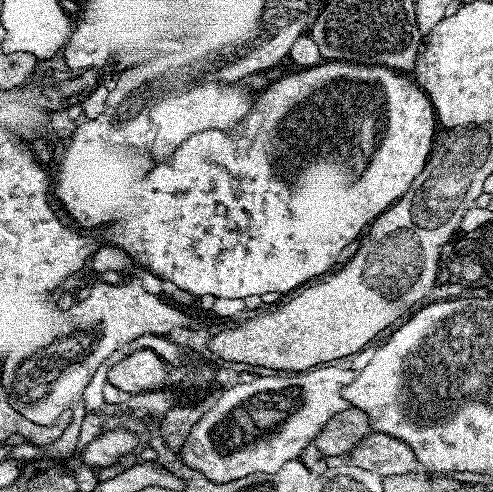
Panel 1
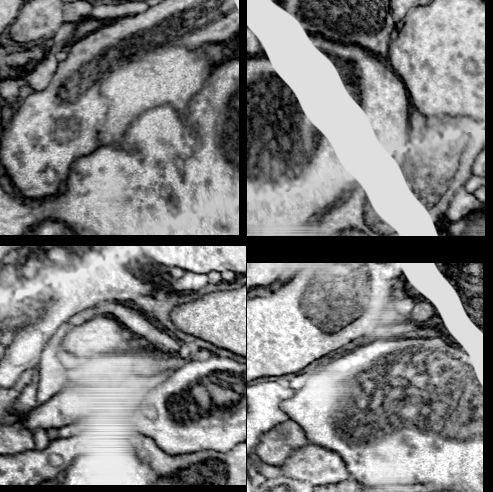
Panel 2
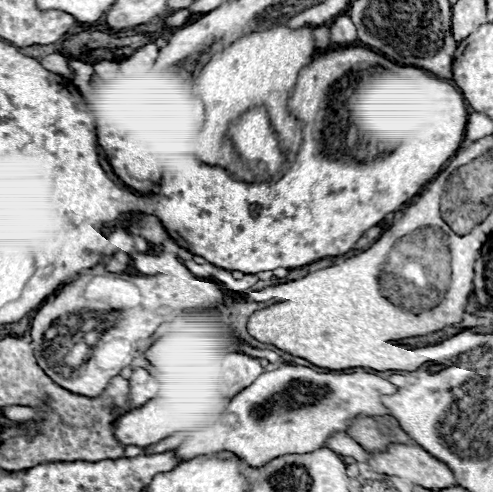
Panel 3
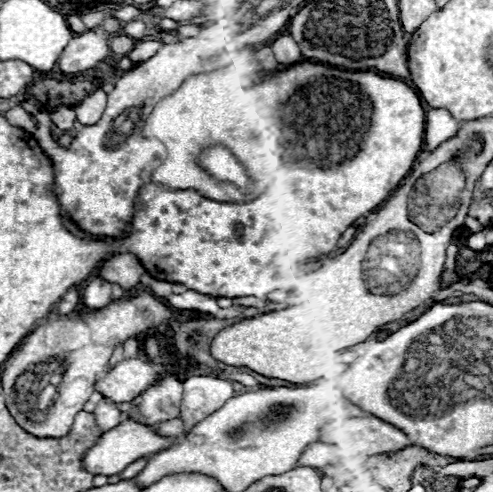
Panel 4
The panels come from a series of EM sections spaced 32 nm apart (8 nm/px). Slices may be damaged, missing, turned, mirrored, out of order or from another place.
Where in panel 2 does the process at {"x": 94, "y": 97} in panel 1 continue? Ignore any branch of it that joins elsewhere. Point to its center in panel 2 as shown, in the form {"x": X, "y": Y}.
{"x": 40, "y": 78}

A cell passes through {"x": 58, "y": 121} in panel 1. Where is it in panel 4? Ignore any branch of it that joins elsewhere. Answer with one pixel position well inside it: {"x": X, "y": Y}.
{"x": 63, "y": 117}

